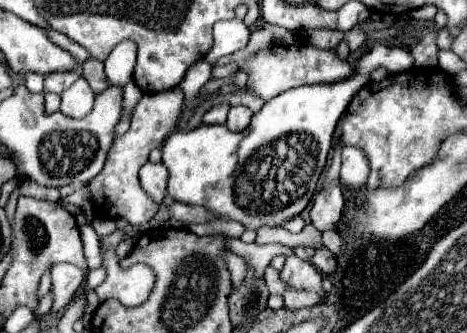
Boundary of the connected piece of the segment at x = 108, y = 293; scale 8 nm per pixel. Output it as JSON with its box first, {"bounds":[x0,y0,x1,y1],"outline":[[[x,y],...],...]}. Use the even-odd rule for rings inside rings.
{"bounds":[94,250,154,306],"outline":[[[104,250],[104,266],[108,270],[108,278],[104,284],[100,284],[94,292],[100,298],[100,302],[108,298],[120,300],[124,306],[134,306],[138,302],[144,302],[146,296],[152,292],[154,276],[142,276],[142,278],[126,278],[122,276],[122,268],[118,266],[118,258],[114,250]]]}

